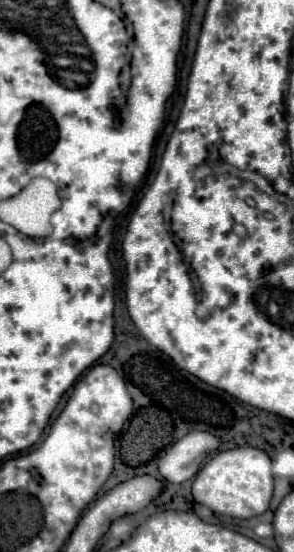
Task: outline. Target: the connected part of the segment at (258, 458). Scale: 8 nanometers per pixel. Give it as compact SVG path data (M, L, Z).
M253 447L219 451L205 463L205 467L197 473L193 481L193 499L197 503L209 507L217 515L229 515L237 519L249 519L265 513L269 509L271 495L273 495L271 459L265 451Z

